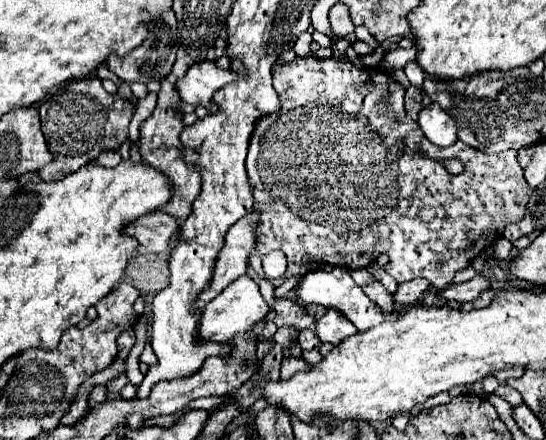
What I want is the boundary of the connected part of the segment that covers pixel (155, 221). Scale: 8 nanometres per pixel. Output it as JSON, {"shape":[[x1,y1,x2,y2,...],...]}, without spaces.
{"shape":[[166,212,146,214,144,218,128,226,128,234,132,234,140,242,140,254,170,254,170,242,178,232,178,220]]}

